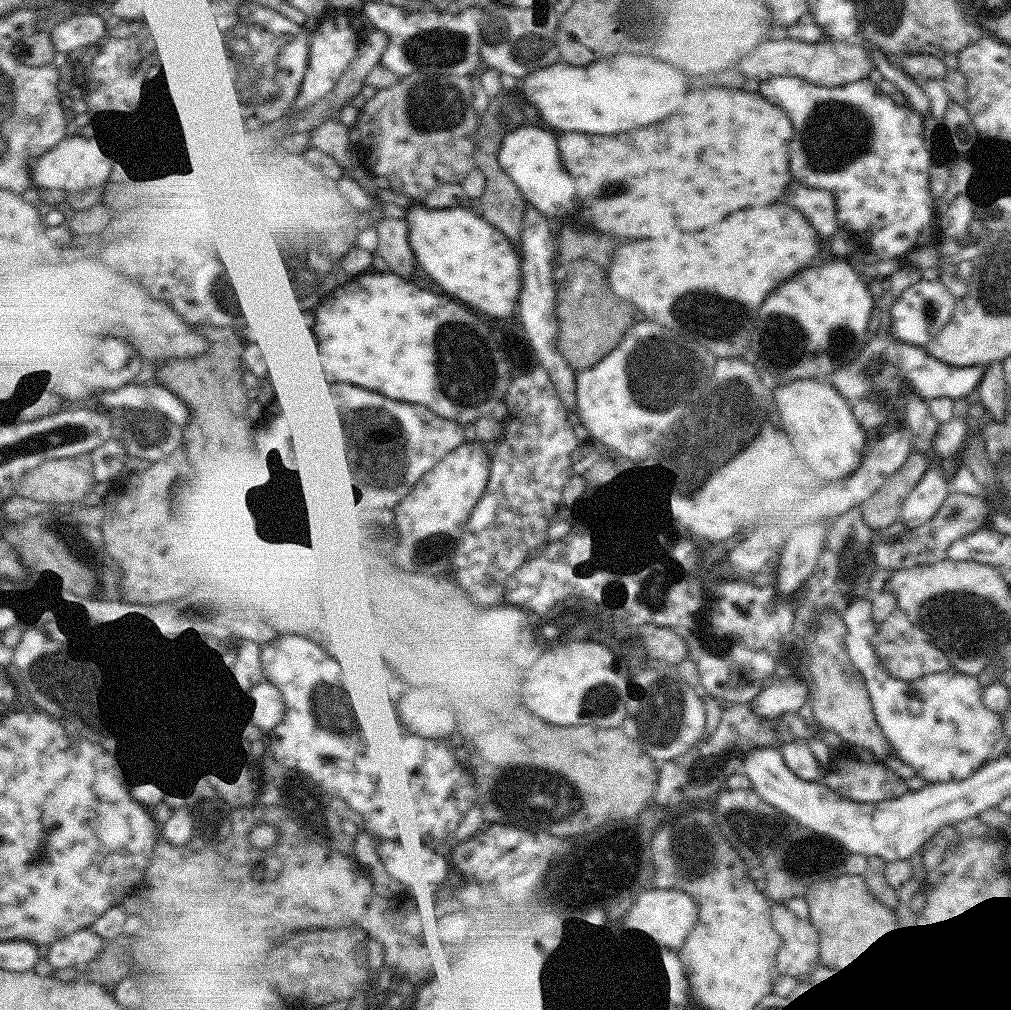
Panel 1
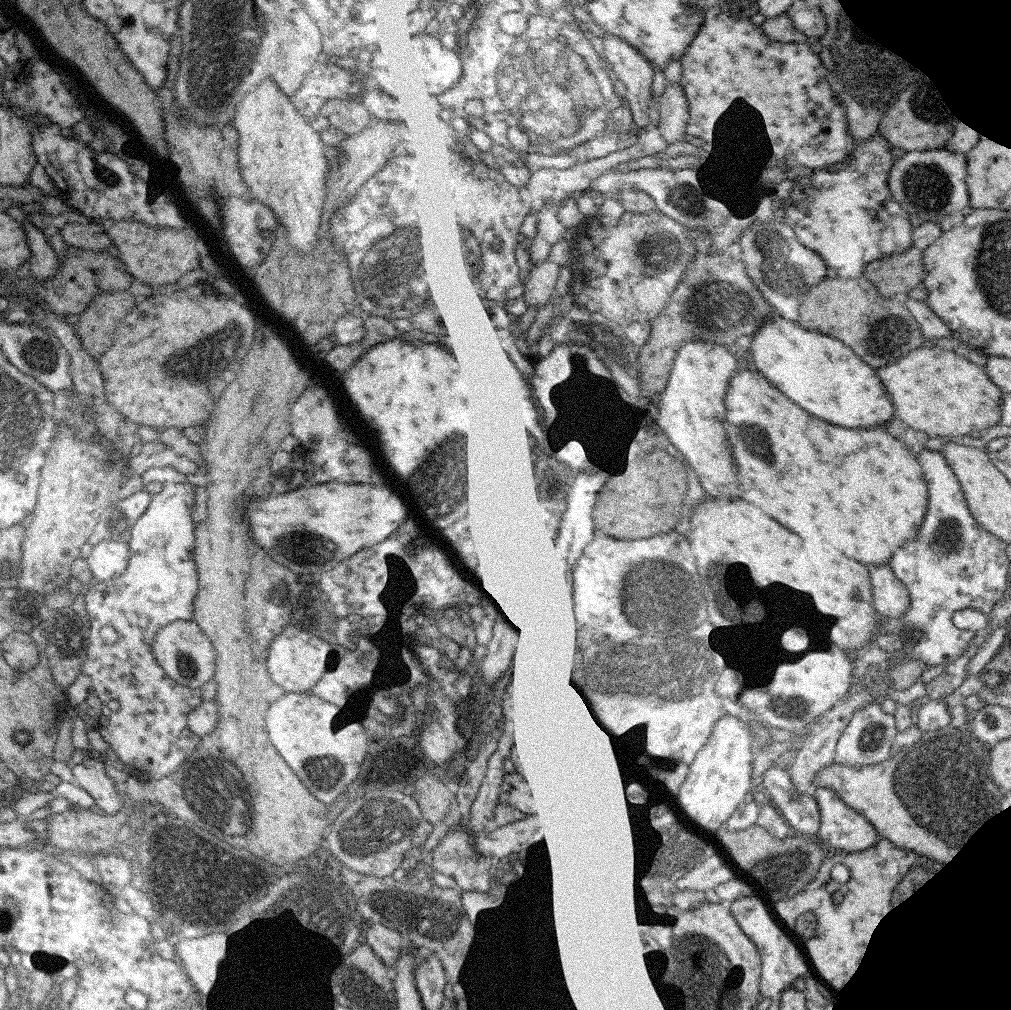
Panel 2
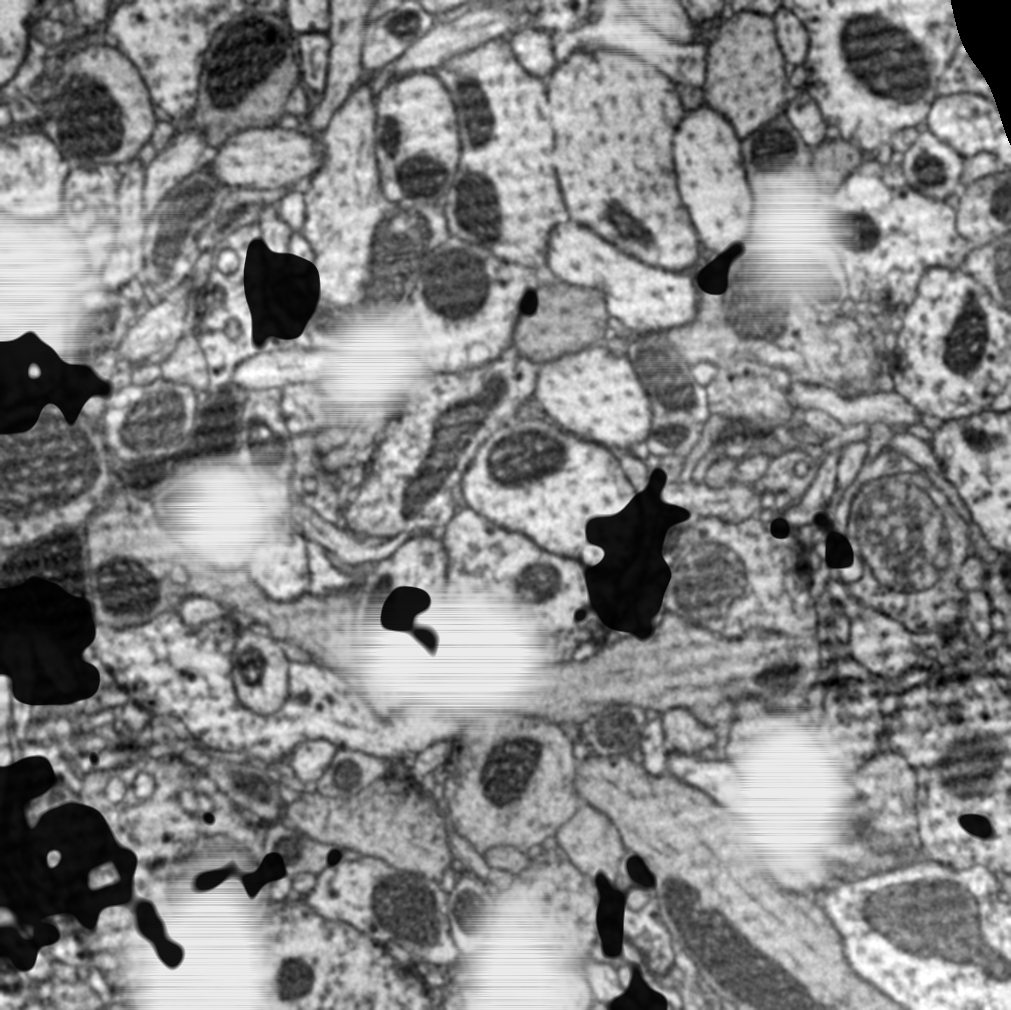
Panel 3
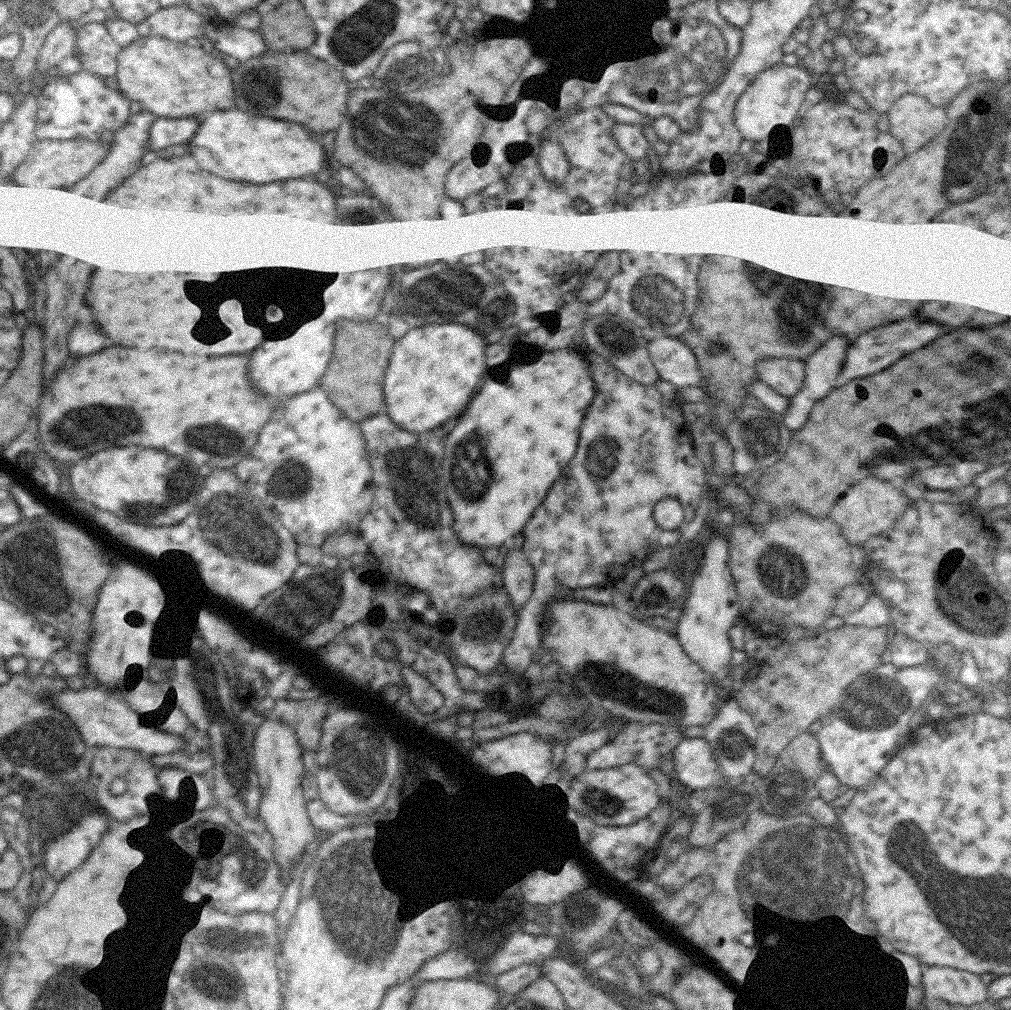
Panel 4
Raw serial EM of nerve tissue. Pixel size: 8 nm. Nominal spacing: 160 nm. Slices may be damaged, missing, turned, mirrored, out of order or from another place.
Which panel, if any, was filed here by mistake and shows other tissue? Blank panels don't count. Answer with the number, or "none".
none

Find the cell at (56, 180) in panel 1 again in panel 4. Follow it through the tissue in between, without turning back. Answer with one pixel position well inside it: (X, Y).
(771, 104)

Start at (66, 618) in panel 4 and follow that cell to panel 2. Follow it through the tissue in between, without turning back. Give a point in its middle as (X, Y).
(761, 869)

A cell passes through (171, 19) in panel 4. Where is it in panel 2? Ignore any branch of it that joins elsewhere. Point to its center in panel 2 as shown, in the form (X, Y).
(1009, 377)

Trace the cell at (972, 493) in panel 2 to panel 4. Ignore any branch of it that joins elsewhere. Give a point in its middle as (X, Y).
(54, 164)

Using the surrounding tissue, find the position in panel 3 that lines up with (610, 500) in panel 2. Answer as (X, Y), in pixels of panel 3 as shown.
(533, 360)

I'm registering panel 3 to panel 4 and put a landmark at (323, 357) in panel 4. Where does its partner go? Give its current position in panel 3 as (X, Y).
(576, 274)

